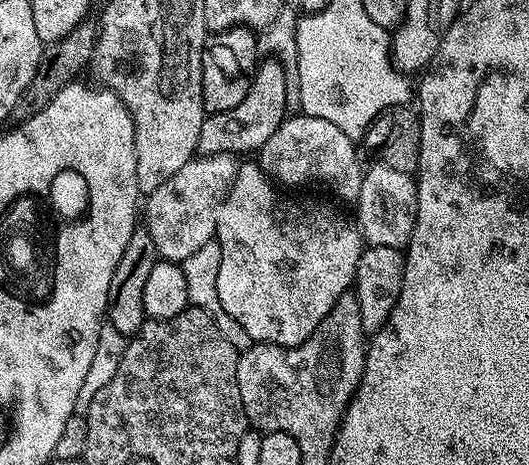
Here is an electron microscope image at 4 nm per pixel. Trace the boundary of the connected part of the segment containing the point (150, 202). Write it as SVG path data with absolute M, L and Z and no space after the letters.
M228 153L199 154L197 157L189 159L177 173L172 173L172 177L168 177L168 181L164 181L164 185L160 185L160 189L149 192L145 196L144 229L150 234L152 241L156 241L156 249L165 262L181 265L188 257L192 257L192 253L196 253L196 249L208 245L208 241L215 238L214 230L216 229L218 206L230 191L230 186L238 172L240 163L239 160L236 160L234 155Z

